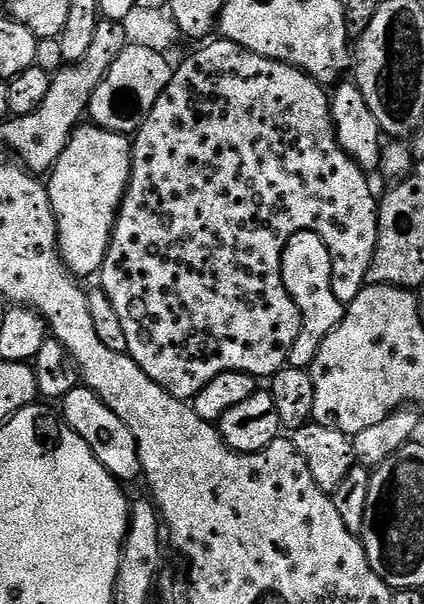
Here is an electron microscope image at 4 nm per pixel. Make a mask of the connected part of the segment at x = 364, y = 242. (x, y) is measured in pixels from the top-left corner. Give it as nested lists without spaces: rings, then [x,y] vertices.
[[[217,38],[209,43],[201,46],[206,46],[206,48],[199,49],[194,56],[187,57],[181,65],[179,63],[176,65],[171,82],[163,90],[163,94],[159,94],[159,102],[155,102],[155,106],[151,106],[151,114],[147,114],[147,118],[141,123],[141,127],[137,129],[135,135],[132,137],[133,173],[131,174],[129,185],[125,191],[125,197],[121,203],[121,209],[117,212],[117,221],[113,227],[113,237],[109,243],[109,249],[107,250],[105,261],[99,273],[99,279],[101,279],[99,280],[99,287],[107,294],[107,298],[111,298],[111,306],[115,306],[115,311],[119,313],[119,322],[123,322],[123,334],[127,334],[127,354],[141,367],[143,374],[147,374],[147,378],[151,378],[156,384],[163,386],[163,390],[167,390],[167,394],[171,394],[175,398],[186,402],[192,401],[193,397],[199,394],[199,390],[203,390],[203,386],[207,386],[207,382],[211,382],[211,378],[219,378],[219,374],[223,374],[224,372],[245,372],[249,376],[271,378],[278,370],[288,365],[289,351],[291,350],[291,346],[295,346],[295,338],[299,338],[299,330],[301,329],[299,306],[295,306],[291,294],[287,294],[287,286],[281,277],[283,250],[287,246],[291,234],[295,234],[296,232],[314,232],[323,238],[323,242],[333,259],[333,289],[335,290],[335,298],[339,298],[339,302],[346,306],[351,302],[355,302],[358,294],[366,288],[365,279],[367,278],[367,270],[371,266],[371,258],[375,254],[375,246],[377,245],[377,210],[379,200],[376,195],[373,197],[373,188],[369,185],[368,178],[365,177],[368,176],[366,169],[357,165],[341,149],[341,143],[337,141],[337,128],[333,125],[330,93],[322,85],[318,84],[316,80],[312,80],[305,72],[301,71],[300,68],[293,68],[290,64],[284,64],[271,58],[263,58],[259,54],[255,54],[251,50],[247,50],[243,46],[239,46],[235,42],[224,38]]]

